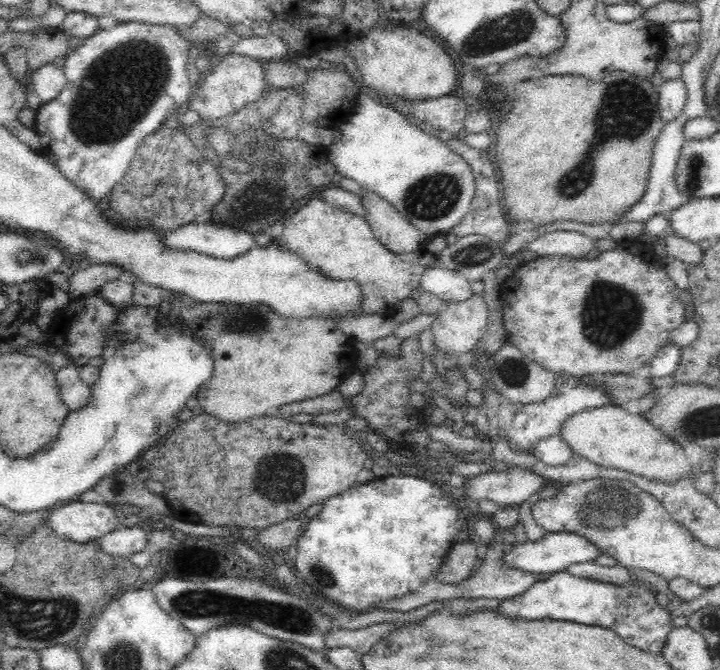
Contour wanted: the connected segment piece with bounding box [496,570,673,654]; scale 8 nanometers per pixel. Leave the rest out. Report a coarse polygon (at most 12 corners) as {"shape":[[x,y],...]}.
{"shape":[[552,573],[501,600],[510,619],[603,626],[659,654],[665,603],[640,583]]}

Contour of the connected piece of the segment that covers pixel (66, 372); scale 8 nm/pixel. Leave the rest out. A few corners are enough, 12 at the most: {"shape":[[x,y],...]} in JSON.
{"shape":[[70,364],[55,372],[60,398],[70,411],[91,397],[91,385]]}

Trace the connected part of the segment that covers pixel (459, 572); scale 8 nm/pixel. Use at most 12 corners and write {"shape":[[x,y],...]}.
{"shape":[[476,540],[456,541],[436,579],[452,585],[481,562]]}

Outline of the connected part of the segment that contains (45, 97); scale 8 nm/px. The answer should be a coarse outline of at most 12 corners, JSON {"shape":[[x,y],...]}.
{"shape":[[55,62],[30,72],[30,90],[42,103],[56,98],[68,84]]}

